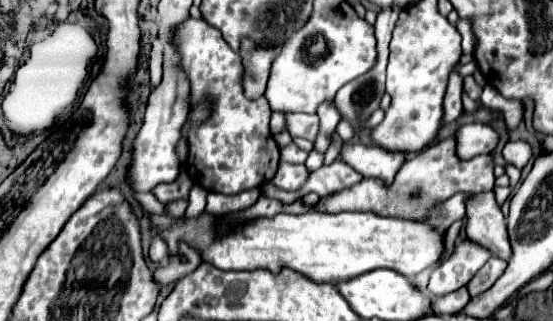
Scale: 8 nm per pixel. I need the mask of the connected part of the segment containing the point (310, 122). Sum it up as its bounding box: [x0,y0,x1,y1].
[285,114,319,142]

